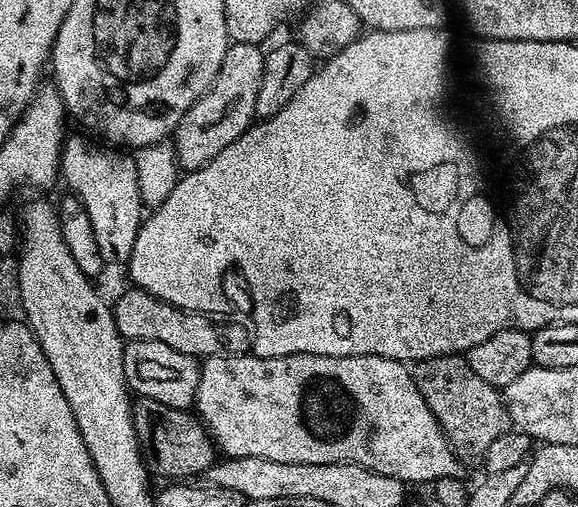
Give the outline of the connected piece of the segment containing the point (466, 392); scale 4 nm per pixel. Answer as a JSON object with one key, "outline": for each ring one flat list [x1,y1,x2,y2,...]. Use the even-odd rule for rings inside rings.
{"outline":[[460,354,416,360,412,373,423,401,427,401,427,409,435,413,435,421,439,421,455,457,466,465,480,464,495,437,511,427,502,392,478,377,468,358]]}

